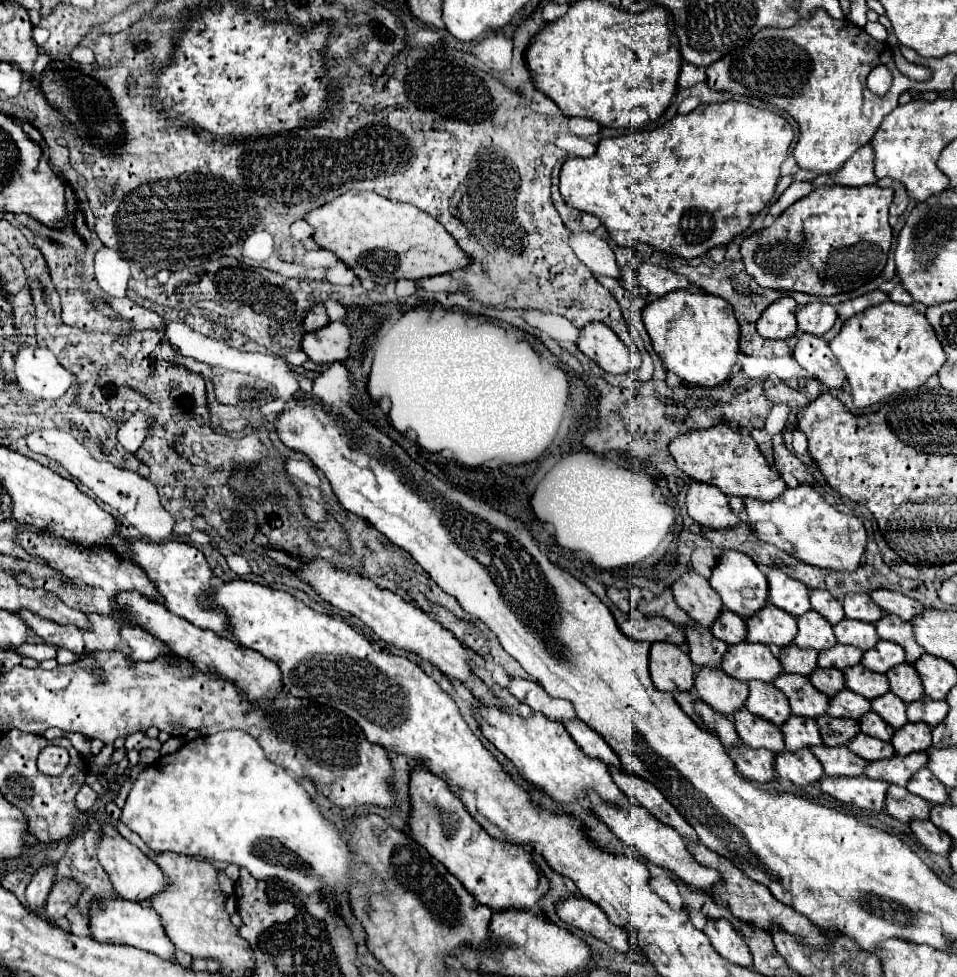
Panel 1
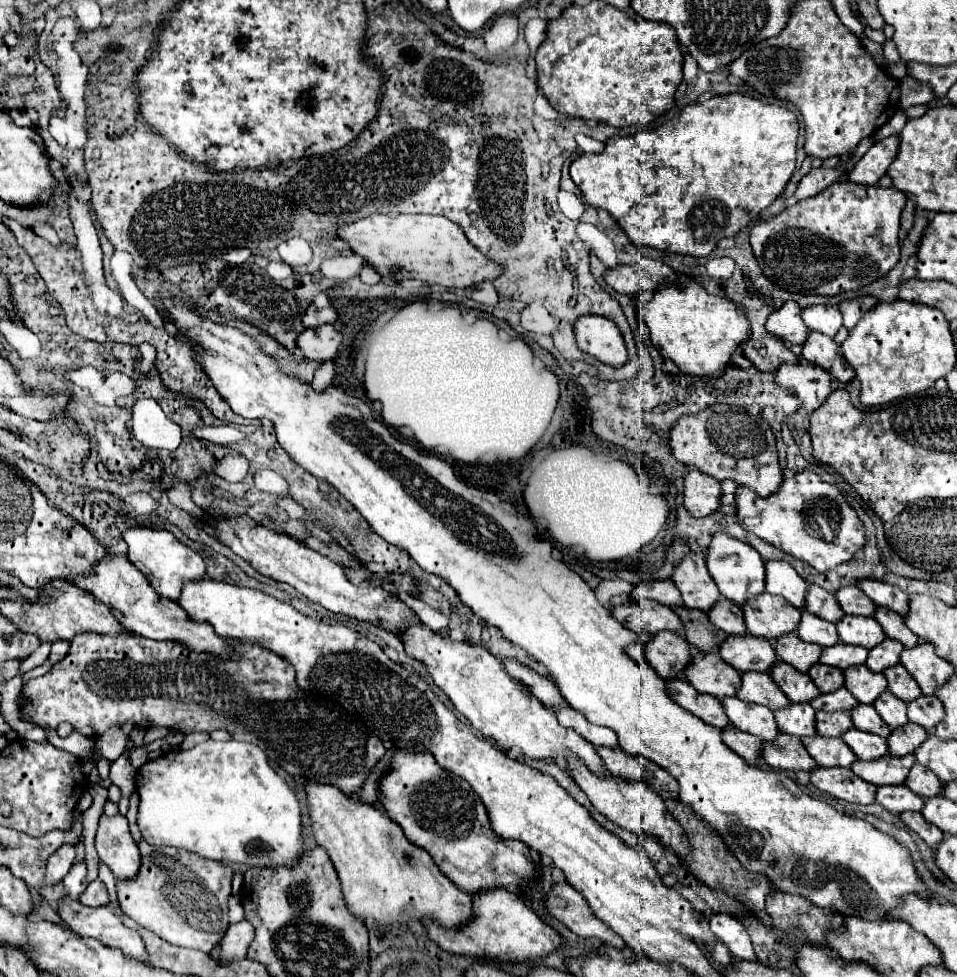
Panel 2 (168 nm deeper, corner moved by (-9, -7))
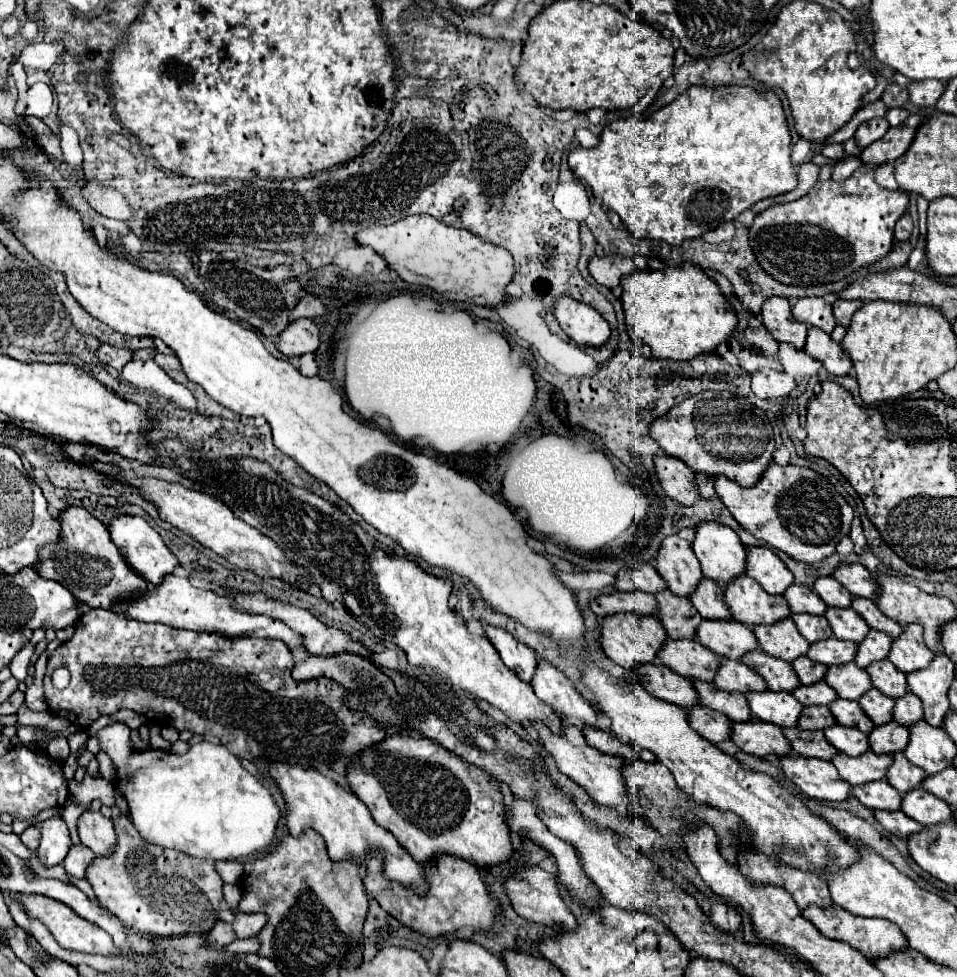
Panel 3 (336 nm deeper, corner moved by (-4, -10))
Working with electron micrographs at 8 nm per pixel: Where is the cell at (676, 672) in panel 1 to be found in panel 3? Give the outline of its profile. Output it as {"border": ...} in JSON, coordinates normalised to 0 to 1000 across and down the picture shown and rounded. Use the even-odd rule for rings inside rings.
{"border":[[[639,628],[631,631],[627,637],[627,661],[637,676],[648,680],[654,686],[660,686],[669,680],[685,676],[685,667],[696,657],[696,647],[688,633],[683,631],[666,631],[664,628]]]}

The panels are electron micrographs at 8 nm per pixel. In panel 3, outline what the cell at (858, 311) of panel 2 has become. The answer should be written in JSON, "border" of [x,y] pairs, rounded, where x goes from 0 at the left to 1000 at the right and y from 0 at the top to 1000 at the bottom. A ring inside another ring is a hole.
{"border":[[[874,307],[871,309],[871,323],[874,323],[874,332],[886,336],[888,334],[888,325],[890,321],[901,313],[901,307]]]}

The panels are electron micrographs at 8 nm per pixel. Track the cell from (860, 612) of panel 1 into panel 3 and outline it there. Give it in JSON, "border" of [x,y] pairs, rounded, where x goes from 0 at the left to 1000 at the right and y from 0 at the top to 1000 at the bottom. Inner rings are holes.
{"border":[[[857,590],[851,594],[851,606],[863,616],[863,620],[871,620],[871,622],[886,622],[888,620],[888,606],[878,600],[869,590]]]}

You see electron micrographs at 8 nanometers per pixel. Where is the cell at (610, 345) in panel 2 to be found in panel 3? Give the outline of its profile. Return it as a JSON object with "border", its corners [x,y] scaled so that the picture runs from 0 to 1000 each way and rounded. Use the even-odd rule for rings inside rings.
{"border":[[[596,303],[581,305],[577,315],[585,336],[606,354],[629,354],[637,346],[635,330],[614,311],[598,307]]]}

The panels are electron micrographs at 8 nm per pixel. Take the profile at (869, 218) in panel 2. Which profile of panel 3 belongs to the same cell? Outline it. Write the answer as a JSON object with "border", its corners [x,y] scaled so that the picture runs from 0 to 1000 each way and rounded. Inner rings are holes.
{"border":[[[901,170],[886,184],[855,184],[842,201],[794,217],[784,231],[784,252],[794,272],[817,291],[851,293],[874,289],[932,256],[934,229],[947,217],[949,205],[949,197],[917,190],[913,174]],[[855,272],[861,272],[861,278],[848,280],[846,274]]]}

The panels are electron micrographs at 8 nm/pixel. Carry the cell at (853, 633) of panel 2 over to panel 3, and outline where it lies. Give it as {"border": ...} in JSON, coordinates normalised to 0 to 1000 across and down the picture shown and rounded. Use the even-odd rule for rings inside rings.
{"border":[[[865,622],[861,628],[867,637],[867,643],[876,655],[890,655],[899,657],[907,649],[907,639],[903,639],[903,633],[897,626],[890,626],[890,622]]]}

